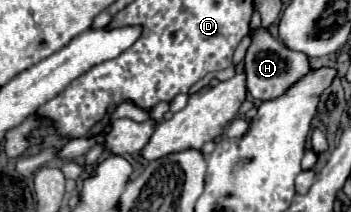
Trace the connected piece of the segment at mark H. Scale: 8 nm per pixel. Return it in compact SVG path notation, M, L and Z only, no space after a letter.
M258 26L256 30L250 30L250 46L244 56L244 74L246 74L246 88L256 100L268 100L276 98L276 94L284 94L300 74L306 74L310 70L310 62L306 54L296 54L294 50L288 50L278 38L270 34L270 30Z

